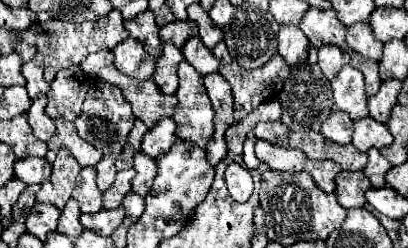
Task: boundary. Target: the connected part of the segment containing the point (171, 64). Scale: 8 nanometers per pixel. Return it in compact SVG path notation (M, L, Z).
M165 42L163 44L163 54L157 58L155 64L155 76L153 80L159 84L159 88L165 94L173 94L177 90L177 66L183 60L183 54L175 44Z

